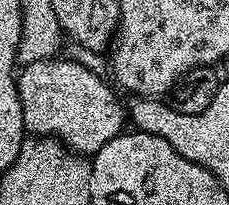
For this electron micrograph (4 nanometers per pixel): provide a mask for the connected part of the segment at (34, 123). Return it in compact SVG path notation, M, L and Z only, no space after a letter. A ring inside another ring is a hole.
M63 56L36 61L22 67L16 75L17 92L28 133L55 137L74 153L92 156L119 133L125 110L116 94L100 75Z

